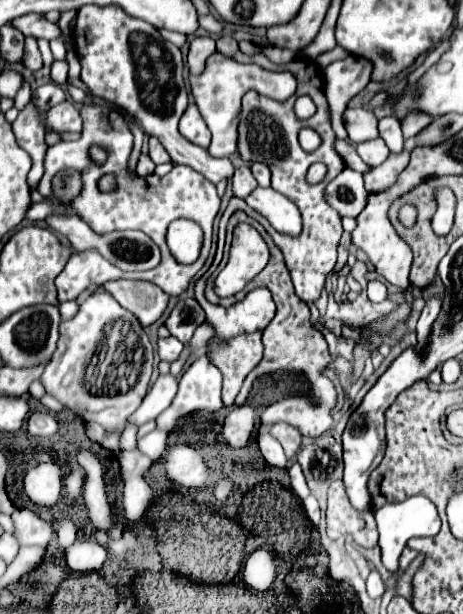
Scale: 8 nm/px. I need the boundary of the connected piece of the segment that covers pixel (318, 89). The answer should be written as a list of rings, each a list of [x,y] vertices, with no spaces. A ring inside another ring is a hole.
[[[294,59],[290,63],[280,65],[280,69],[288,69],[296,75],[298,79],[298,91],[296,95],[292,95],[292,99],[280,103],[274,101],[270,97],[264,97],[256,91],[248,91],[242,99],[242,111],[240,111],[240,123],[238,123],[238,153],[244,161],[252,163],[259,161],[268,163],[270,171],[272,171],[272,189],[286,195],[302,213],[302,233],[296,237],[290,235],[282,235],[278,233],[266,217],[258,214],[256,211],[251,211],[250,217],[256,219],[260,225],[264,225],[264,229],[268,229],[268,233],[272,235],[272,239],[276,241],[276,247],[284,253],[284,261],[286,267],[290,271],[292,283],[296,287],[296,295],[310,303],[316,301],[324,289],[324,281],[328,277],[328,273],[332,273],[334,265],[336,265],[336,247],[342,235],[342,219],[338,215],[336,209],[332,209],[326,199],[324,199],[324,189],[326,185],[344,169],[344,161],[342,157],[334,151],[332,143],[336,139],[332,127],[330,127],[330,113],[328,113],[328,103],[326,103],[326,95],[324,95],[324,81],[322,81],[322,69],[318,69],[318,65],[312,59]],[[300,95],[310,95],[316,103],[316,113],[306,119],[300,121],[294,115],[294,101]],[[302,127],[310,127],[316,133],[320,133],[322,137],[322,145],[314,151],[314,153],[306,153],[300,143],[298,143],[298,131]],[[322,161],[328,167],[328,173],[324,177],[322,183],[318,185],[308,185],[306,183],[306,171],[312,163]]]

